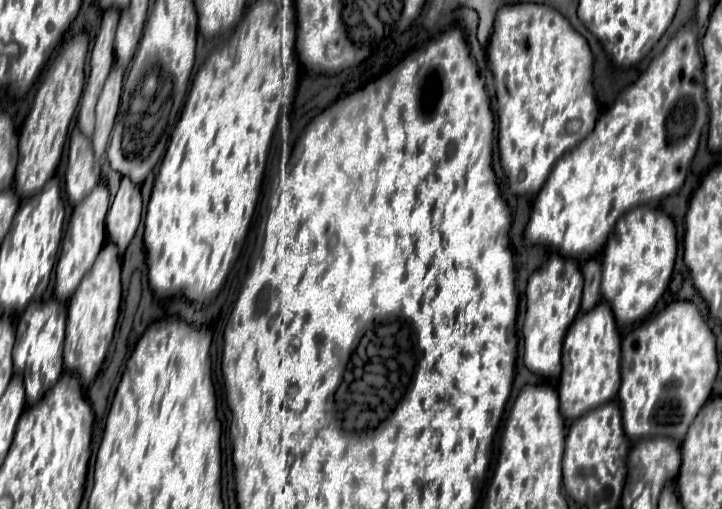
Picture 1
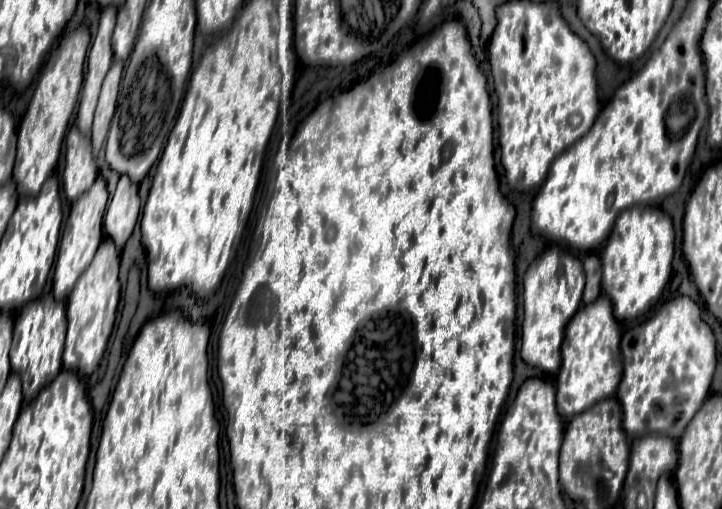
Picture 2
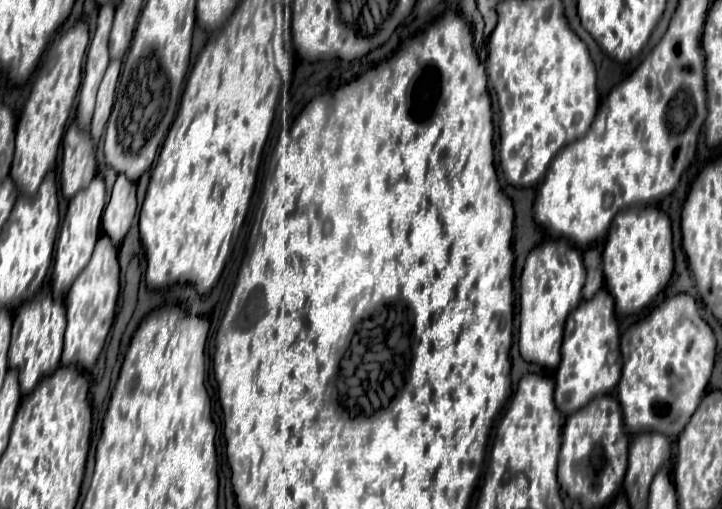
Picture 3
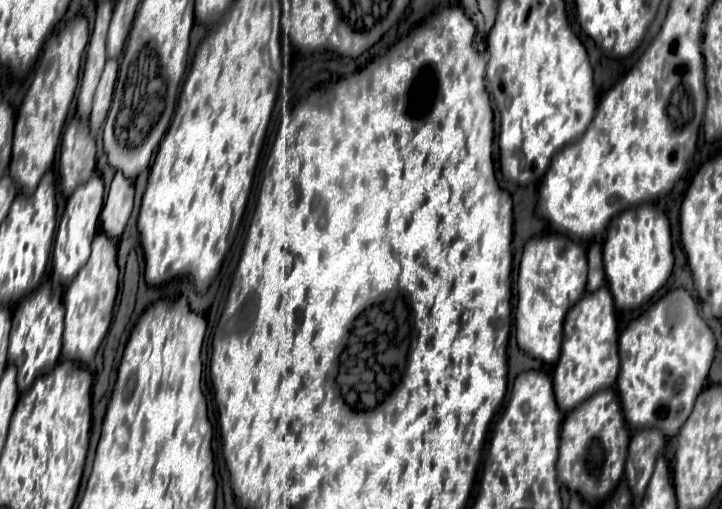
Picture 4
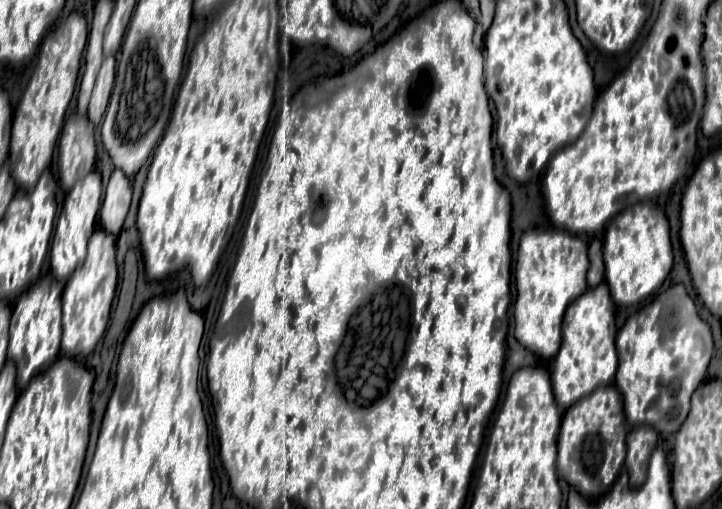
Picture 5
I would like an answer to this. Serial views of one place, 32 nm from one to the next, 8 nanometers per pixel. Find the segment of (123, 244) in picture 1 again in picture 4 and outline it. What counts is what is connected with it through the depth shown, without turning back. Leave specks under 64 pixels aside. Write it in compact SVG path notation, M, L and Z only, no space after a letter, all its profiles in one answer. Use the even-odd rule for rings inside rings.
M116 172L108 190L108 196L104 200L104 208L100 212L100 224L102 230L118 240L126 228L126 222L132 212L134 202L134 184L122 176L122 172Z

